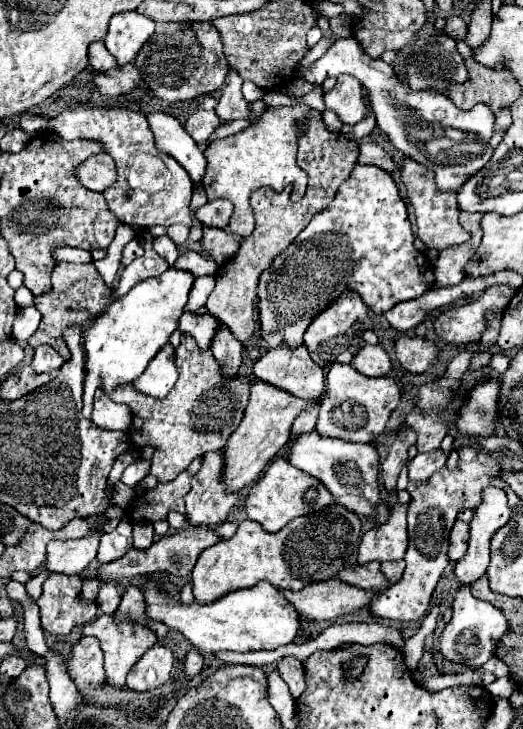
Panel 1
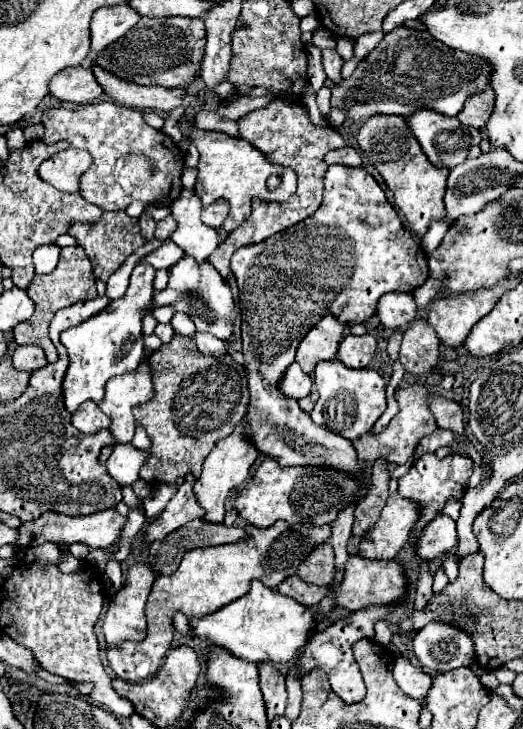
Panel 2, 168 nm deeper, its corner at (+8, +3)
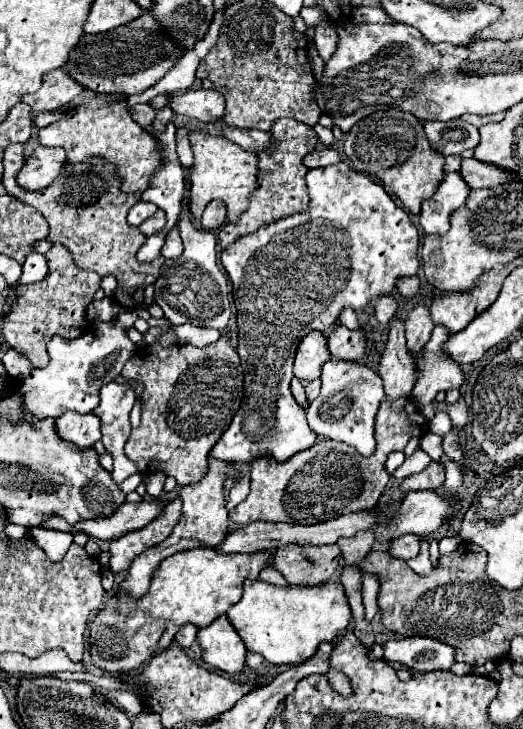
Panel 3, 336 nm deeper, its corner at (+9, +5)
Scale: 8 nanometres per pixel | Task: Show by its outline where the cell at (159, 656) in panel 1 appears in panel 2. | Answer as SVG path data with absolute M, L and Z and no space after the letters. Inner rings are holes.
M276 521L272 527L256 529L256 535L244 537L246 541L236 541L236 545L200 547L184 555L180 567L172 575L160 575L150 591L146 605L148 635L140 643L120 643L108 647L108 663L116 677L142 683L156 675L156 669L164 663L164 657L172 643L172 613L182 611L188 617L204 617L218 611L230 601L242 597L250 589L250 581L258 579L266 587L278 587L284 579L296 575L296 569L316 549L318 545L330 541L330 525L288 525L286 521Z

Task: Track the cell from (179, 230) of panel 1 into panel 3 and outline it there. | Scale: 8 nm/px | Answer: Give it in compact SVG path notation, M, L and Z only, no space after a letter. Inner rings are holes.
M157 209L155 215L151 215L149 219L145 219L145 221L139 225L139 229L141 229L143 235L153 235L153 233L161 231L163 227L165 227L165 211L161 211L161 209Z

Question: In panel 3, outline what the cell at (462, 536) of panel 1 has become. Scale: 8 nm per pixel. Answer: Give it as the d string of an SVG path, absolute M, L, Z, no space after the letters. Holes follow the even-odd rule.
M403 535L403 537L391 541L389 553L393 557L397 557L397 559L409 561L411 557L417 557L417 553L419 553L419 541L421 541L421 537L417 537L417 535Z

